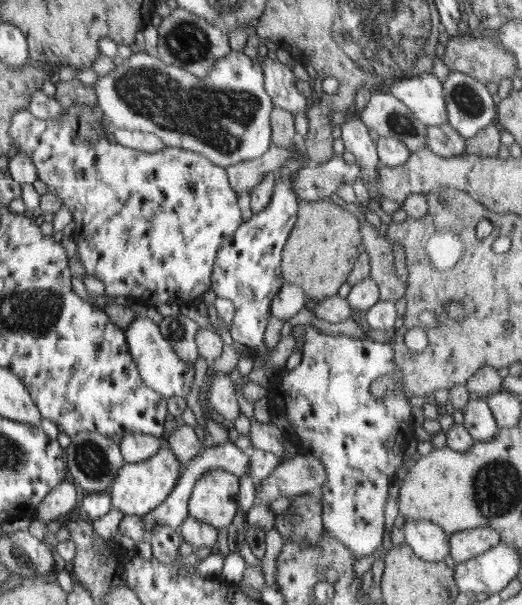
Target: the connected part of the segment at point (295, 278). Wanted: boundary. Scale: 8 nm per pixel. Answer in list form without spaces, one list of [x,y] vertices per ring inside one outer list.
[[[335,198],[301,201],[297,213],[297,224],[283,251],[284,283],[302,287],[307,299],[318,301],[336,295],[358,259],[360,223],[350,213],[350,207]]]

